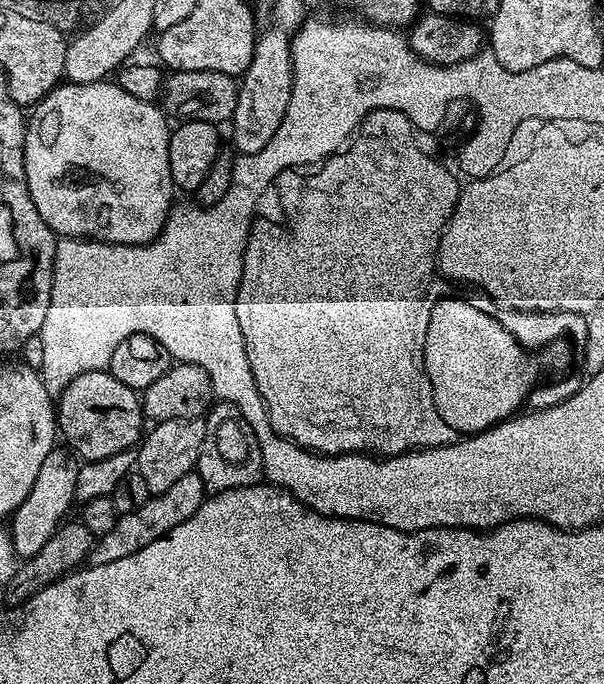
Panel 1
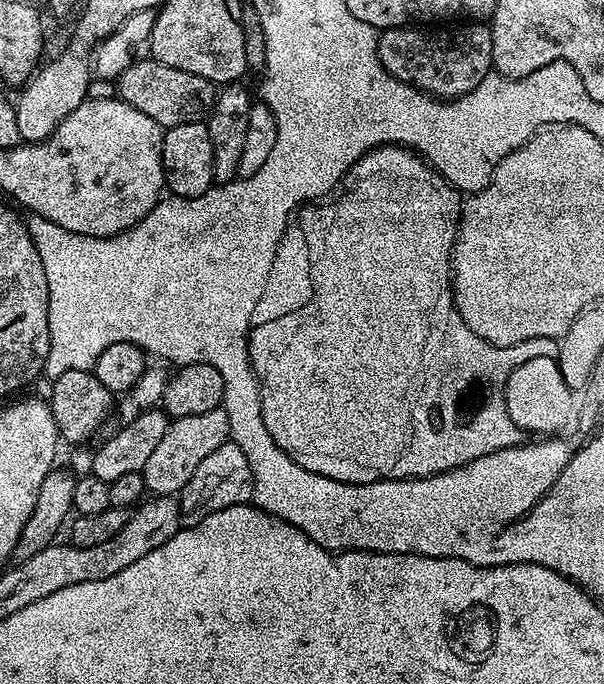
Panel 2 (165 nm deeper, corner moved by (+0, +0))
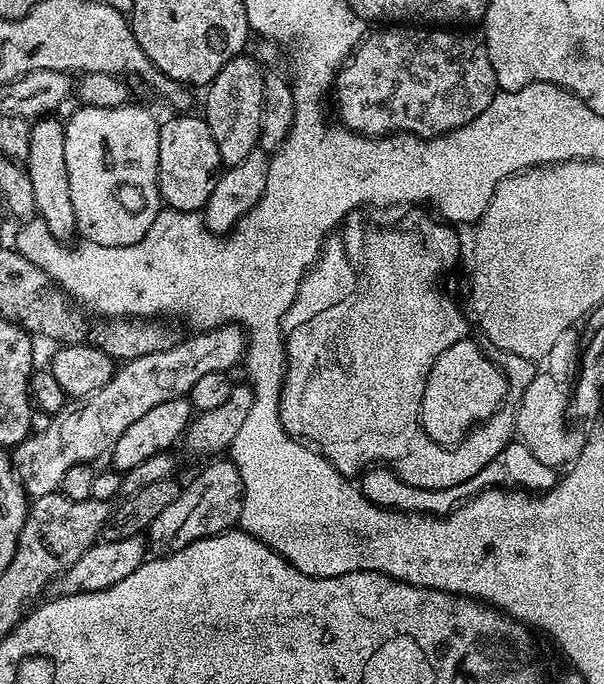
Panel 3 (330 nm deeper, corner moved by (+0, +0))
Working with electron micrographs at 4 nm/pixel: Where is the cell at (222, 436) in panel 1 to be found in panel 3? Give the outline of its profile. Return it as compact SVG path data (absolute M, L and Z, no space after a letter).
M216 458L205 464L208 465L189 482L188 488L187 484L181 487L179 498L170 502L148 527L146 536L153 549L164 547L160 549L165 553L177 552L202 538L237 527L244 505L242 474L238 474L238 466L228 458Z

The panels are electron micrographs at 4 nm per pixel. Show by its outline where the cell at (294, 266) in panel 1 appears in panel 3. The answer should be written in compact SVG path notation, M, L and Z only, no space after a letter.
M412 214L405 215L403 220L407 222L409 228L400 224L398 236L368 236L367 230L360 224L348 222L343 225L342 235L350 245L348 252L351 252L352 260L356 260L356 264L360 264L360 268L364 271L365 281L368 283L366 302L359 307L350 307L352 312L360 312L360 314L350 314L352 318L346 318L346 332L344 332L344 336L340 336L340 340L346 340L346 344L342 344L342 342L338 346L332 344L332 348L334 348L332 354L316 354L316 352L308 352L308 350L302 354L302 346L292 346L292 365L284 370L284 385L280 395L280 421L284 431L291 434L296 440L315 448L321 456L325 456L346 477L355 477L357 474L373 467L373 465L387 466L398 474L398 478L402 478L402 482L410 482L410 486L418 486L422 490L446 490L450 486L458 486L462 482L474 478L474 474L478 474L478 470L482 470L495 456L499 456L500 451L513 439L513 435L508 433L508 416L494 415L479 426L473 427L460 441L458 447L445 446L436 444L435 441L430 439L420 423L421 388L423 388L424 384L424 374L428 372L429 364L432 364L433 357L436 356L437 352L440 352L440 349L447 348L448 344L452 344L453 340L462 340L469 335L469 317L463 307L453 308L452 304L449 304L444 296L440 296L439 293L435 292L436 278L440 276L441 269L448 268L453 260L462 260L460 236L456 233L459 231L447 222L437 222L435 219L430 219L425 223L418 216Z

